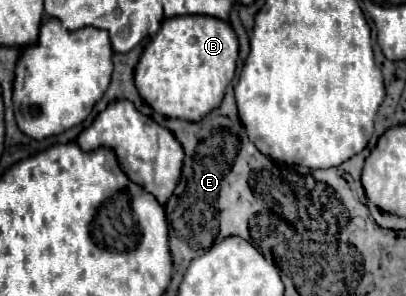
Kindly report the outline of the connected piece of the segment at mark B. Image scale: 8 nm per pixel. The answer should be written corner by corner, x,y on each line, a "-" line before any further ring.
173,16
165,18
161,22
161,28
157,34
149,40
145,46
137,68
135,68
135,86
139,94
145,98
153,110
157,110
163,116
169,118
181,118
189,122
199,122
209,110
217,108
221,104
221,98
225,96
225,88
235,76
239,60
239,40
233,32
231,24
213,18
213,16

